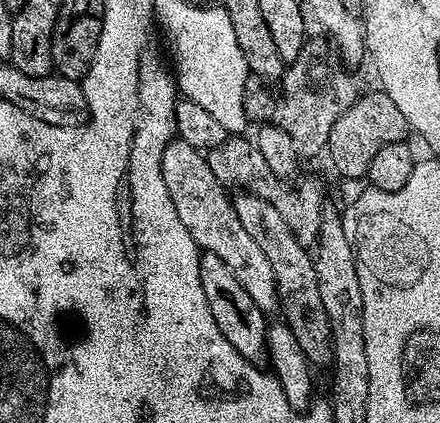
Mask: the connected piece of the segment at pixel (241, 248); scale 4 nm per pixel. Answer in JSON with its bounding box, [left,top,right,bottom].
[161,137,278,313]

